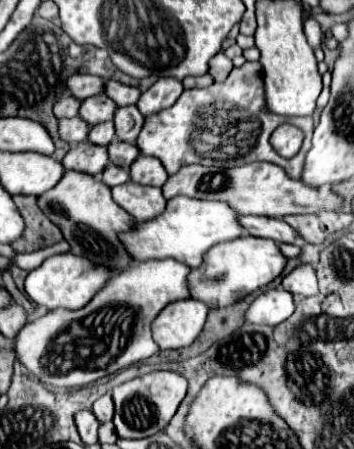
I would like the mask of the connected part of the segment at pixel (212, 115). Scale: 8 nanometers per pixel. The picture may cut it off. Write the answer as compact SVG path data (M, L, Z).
M259 61L246 62L240 68L232 68L224 82L214 82L208 88L184 90L172 108L146 118L136 146L144 156L160 158L162 166L170 176L186 164L232 168L246 162L264 160L278 164L290 178L298 180L306 152L300 150L294 158L282 158L272 148L270 136L280 124L298 126L304 132L302 146L306 146L306 150L310 148L310 138L314 130L312 118L286 118L268 112L264 102L262 66Z

